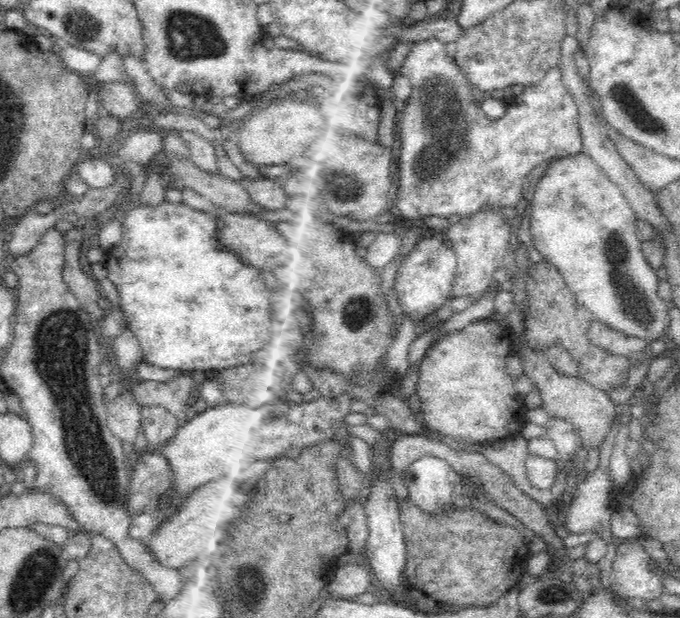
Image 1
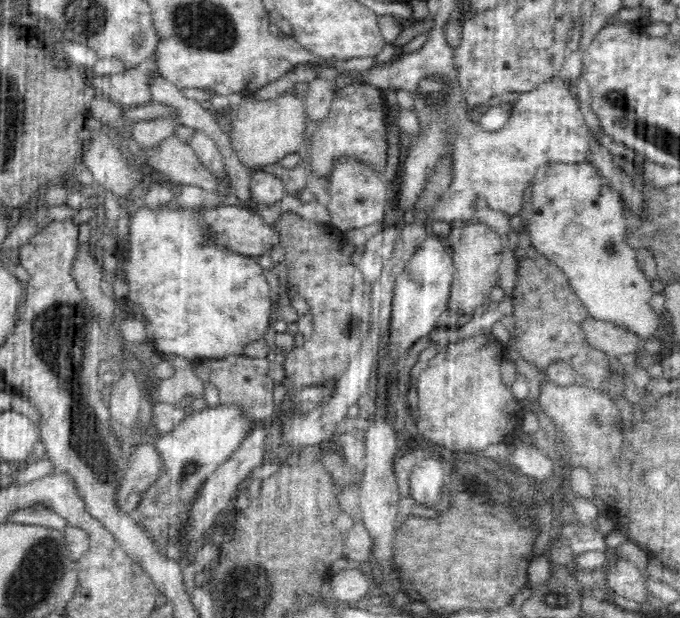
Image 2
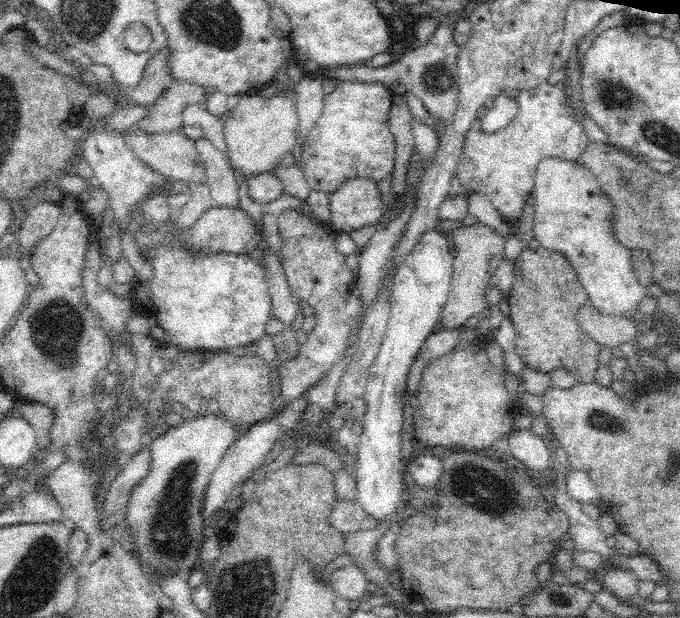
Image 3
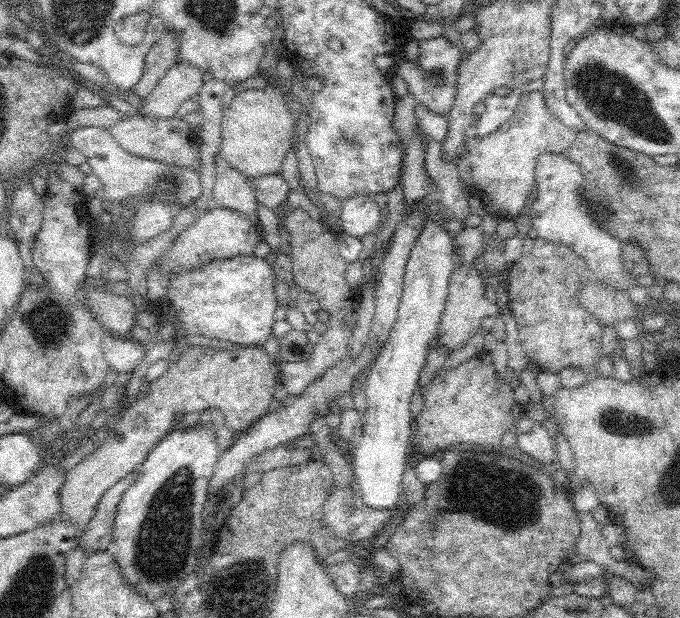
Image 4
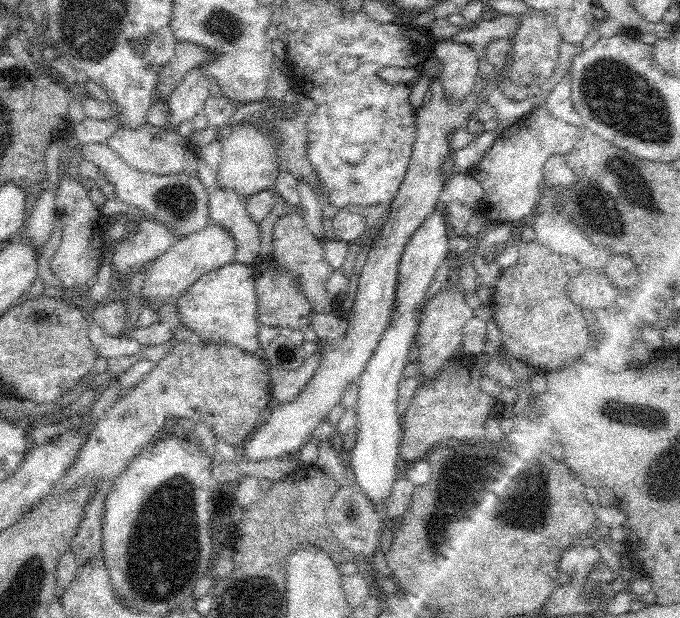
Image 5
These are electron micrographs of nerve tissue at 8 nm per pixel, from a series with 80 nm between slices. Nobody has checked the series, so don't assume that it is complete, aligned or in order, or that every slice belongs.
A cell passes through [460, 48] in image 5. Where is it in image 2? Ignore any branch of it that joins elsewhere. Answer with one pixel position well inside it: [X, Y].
[547, 127]

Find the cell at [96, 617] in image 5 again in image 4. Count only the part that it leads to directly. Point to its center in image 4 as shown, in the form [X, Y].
[106, 617]

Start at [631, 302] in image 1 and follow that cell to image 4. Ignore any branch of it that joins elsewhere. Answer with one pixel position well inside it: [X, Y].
[556, 214]

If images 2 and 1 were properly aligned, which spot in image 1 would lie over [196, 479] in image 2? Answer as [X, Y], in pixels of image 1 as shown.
[194, 486]

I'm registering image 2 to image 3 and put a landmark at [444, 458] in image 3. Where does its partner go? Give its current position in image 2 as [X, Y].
[444, 458]

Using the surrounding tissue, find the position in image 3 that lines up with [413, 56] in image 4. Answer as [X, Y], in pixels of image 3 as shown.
[417, 51]

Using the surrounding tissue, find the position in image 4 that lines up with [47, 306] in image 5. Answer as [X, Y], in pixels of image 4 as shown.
[48, 302]

